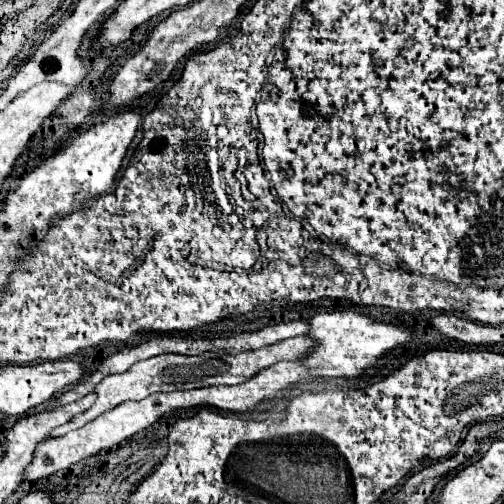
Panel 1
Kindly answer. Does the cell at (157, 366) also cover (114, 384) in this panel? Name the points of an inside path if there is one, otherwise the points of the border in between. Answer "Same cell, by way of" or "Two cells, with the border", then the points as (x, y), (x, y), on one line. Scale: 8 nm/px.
Same cell, by way of (136, 377)

